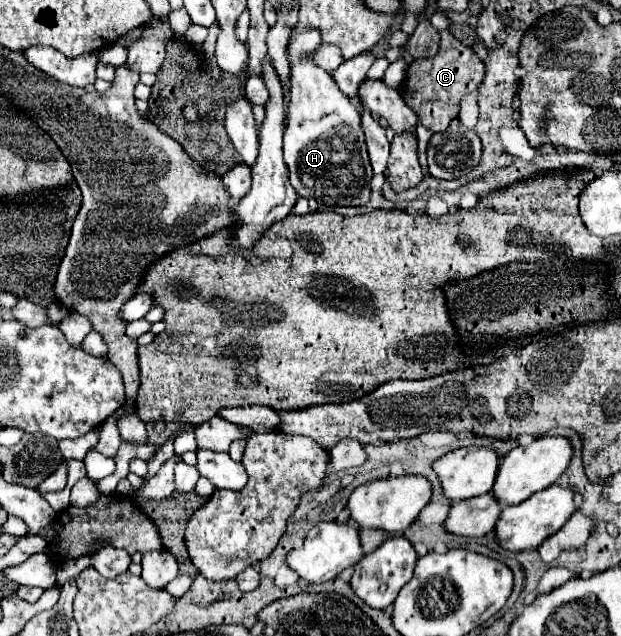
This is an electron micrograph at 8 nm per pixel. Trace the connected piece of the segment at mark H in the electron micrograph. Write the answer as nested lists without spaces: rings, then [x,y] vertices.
[[[318,29],[306,33],[290,33],[288,41],[288,59],[290,59],[290,87],[288,87],[288,121],[284,131],[284,161],[290,169],[292,187],[296,187],[298,199],[292,212],[296,215],[309,213],[307,199],[316,199],[322,205],[366,205],[370,197],[372,167],[366,151],[364,131],[362,131],[362,113],[360,105],[354,103],[348,95],[340,91],[334,77],[314,63],[314,53],[320,49],[322,39]]]

